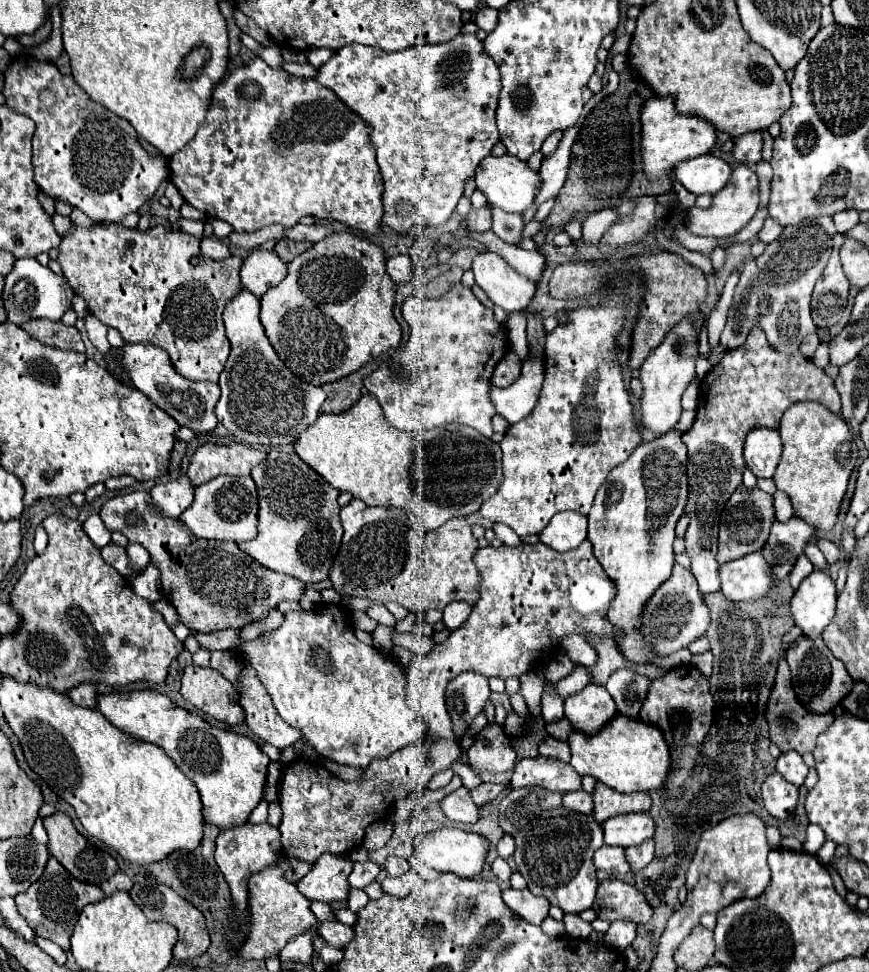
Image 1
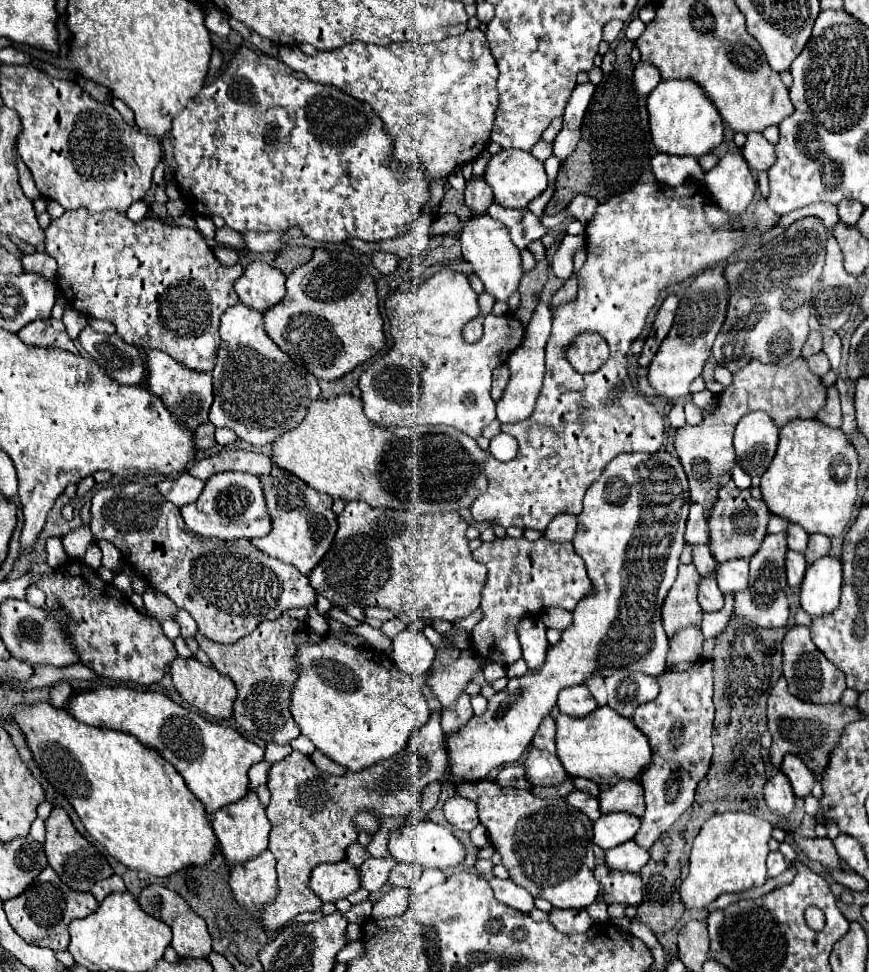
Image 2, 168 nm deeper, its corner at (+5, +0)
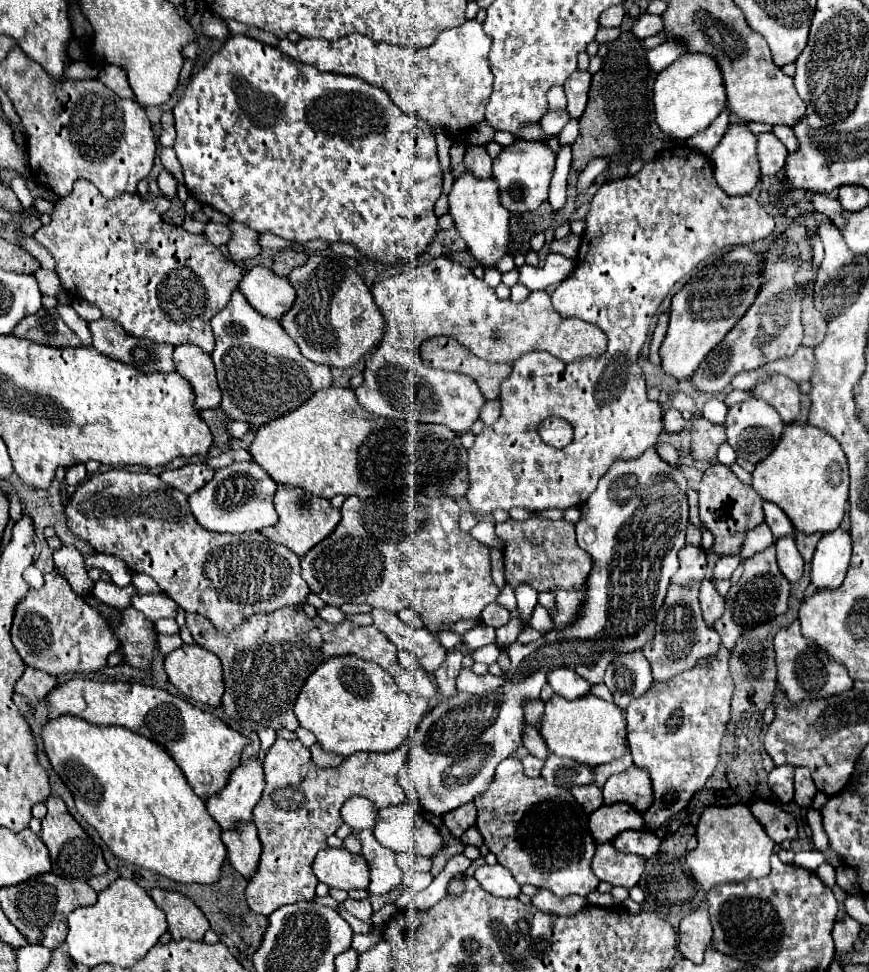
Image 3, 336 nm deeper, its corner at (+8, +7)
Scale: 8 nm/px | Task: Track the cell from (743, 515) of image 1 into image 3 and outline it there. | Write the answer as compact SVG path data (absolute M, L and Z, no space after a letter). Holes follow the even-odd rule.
M712 464L704 470L698 494L700 494L700 520L714 536L714 552L720 556L738 554L746 532L764 522L762 498L756 494L756 490L752 490L750 484L740 482L732 474L732 470L724 464Z

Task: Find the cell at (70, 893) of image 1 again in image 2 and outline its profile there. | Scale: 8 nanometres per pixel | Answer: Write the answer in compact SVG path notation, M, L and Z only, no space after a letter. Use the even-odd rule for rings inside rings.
M49 865L19 897L5 901L5 913L13 929L33 945L51 947L53 951L65 951L69 945L69 933L67 933L69 923L77 917L87 917L97 907L99 903L91 893L79 893L69 889L65 883L59 881L57 873Z

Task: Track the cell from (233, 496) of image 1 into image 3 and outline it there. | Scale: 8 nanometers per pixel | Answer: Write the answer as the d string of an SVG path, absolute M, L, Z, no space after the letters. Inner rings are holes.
M238 462L216 470L214 478L190 496L190 508L202 528L212 532L252 532L278 522L278 512L274 510L276 482L262 470L256 462Z

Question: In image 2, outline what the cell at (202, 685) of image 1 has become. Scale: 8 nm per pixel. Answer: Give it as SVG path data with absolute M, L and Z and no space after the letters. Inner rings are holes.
M177 657L171 663L171 679L173 679L173 685L179 691L181 699L185 703L189 703L191 707L199 709L201 713L211 715L215 719L229 719L233 715L233 701L237 697L237 689L233 685L233 681L229 677L223 677L221 673L217 673L217 669L205 667L195 657L189 657L189 659Z

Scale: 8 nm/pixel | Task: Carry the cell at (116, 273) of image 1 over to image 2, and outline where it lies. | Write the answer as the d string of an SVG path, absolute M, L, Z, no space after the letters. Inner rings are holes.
M85 209L79 211L65 211L63 217L51 221L51 225L45 229L45 249L47 253L57 261L59 269L57 269L57 285L65 297L65 301L81 311L87 317L93 319L107 319L117 327L117 335L125 341L131 343L135 347L153 347L153 349L163 349L165 353L169 353L177 363L181 363L183 367L191 369L191 371L199 371L199 373L211 373L211 369L215 367L215 359L217 359L217 349L219 349L219 317L225 313L227 307L235 305L239 301L237 293L233 291L233 283L241 277L243 267L241 263L233 265L233 267L225 267L221 265L215 255L211 253L211 247L205 243L203 235L195 229L189 227L175 227L175 225L165 225L161 219L141 219L137 223L129 221L125 213L97 213L97 215L87 215Z

